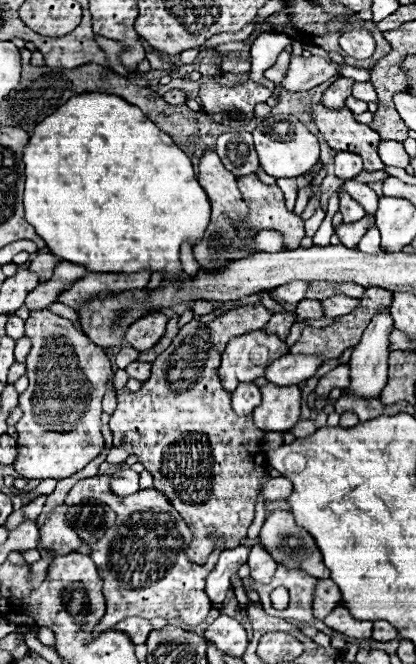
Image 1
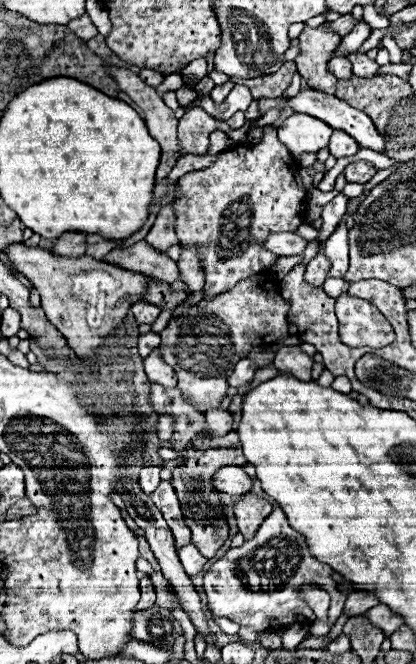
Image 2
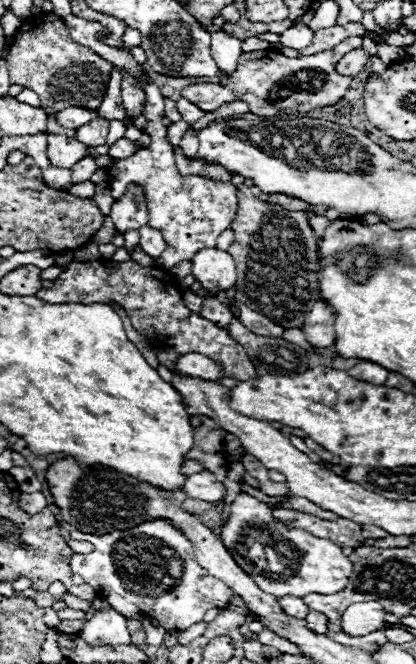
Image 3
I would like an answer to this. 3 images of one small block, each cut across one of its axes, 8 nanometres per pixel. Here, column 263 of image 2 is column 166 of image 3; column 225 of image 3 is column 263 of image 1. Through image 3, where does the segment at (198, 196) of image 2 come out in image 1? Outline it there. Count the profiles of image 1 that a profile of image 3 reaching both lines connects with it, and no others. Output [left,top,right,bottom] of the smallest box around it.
[232,174,304,248]

